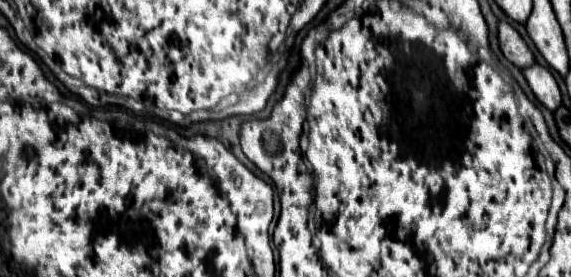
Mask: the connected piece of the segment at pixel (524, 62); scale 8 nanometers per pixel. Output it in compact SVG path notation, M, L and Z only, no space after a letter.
M508 22L498 24L498 44L500 44L504 58L508 62L512 62L514 66L528 68L534 64L534 56L532 56L530 48L526 46L522 36L518 36L518 32Z

